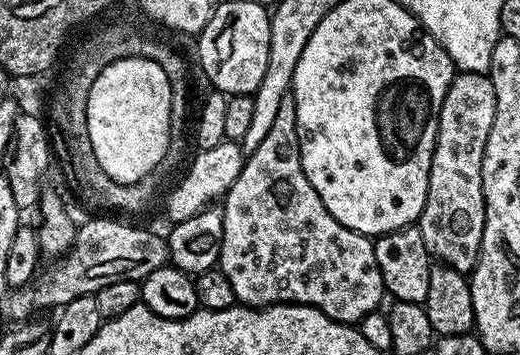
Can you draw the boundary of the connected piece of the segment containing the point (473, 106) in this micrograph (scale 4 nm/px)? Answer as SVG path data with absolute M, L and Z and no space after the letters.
M456 72L455 77L449 83L449 91L445 91L445 99L441 103L437 139L429 171L427 198L417 222L417 227L421 231L421 239L425 239L425 247L431 253L432 258L464 275L470 274L475 268L481 251L481 235L485 227L483 160L485 159L485 143L489 139L489 131L493 127L496 111L497 95L488 74Z

